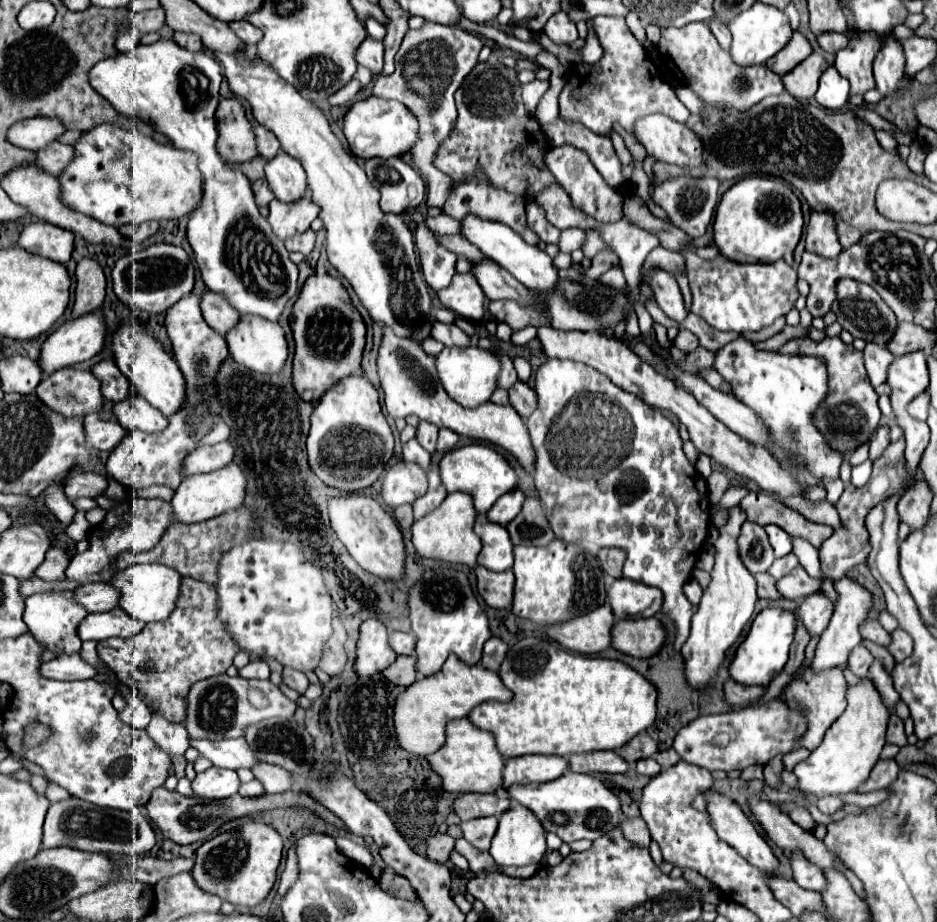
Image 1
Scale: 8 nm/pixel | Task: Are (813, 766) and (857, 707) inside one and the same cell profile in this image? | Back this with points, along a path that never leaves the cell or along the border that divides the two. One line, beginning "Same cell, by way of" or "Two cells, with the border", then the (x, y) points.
Same cell, by way of (815, 769)

